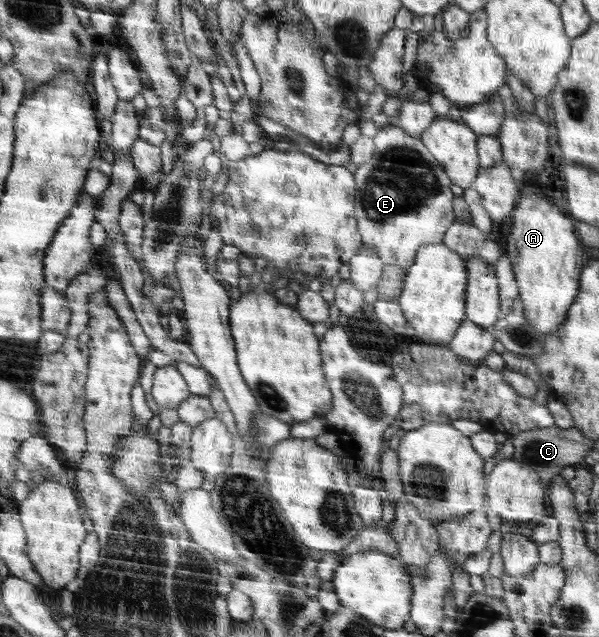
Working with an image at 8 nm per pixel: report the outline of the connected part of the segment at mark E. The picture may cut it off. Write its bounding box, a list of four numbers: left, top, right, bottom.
[355,124,456,268]

